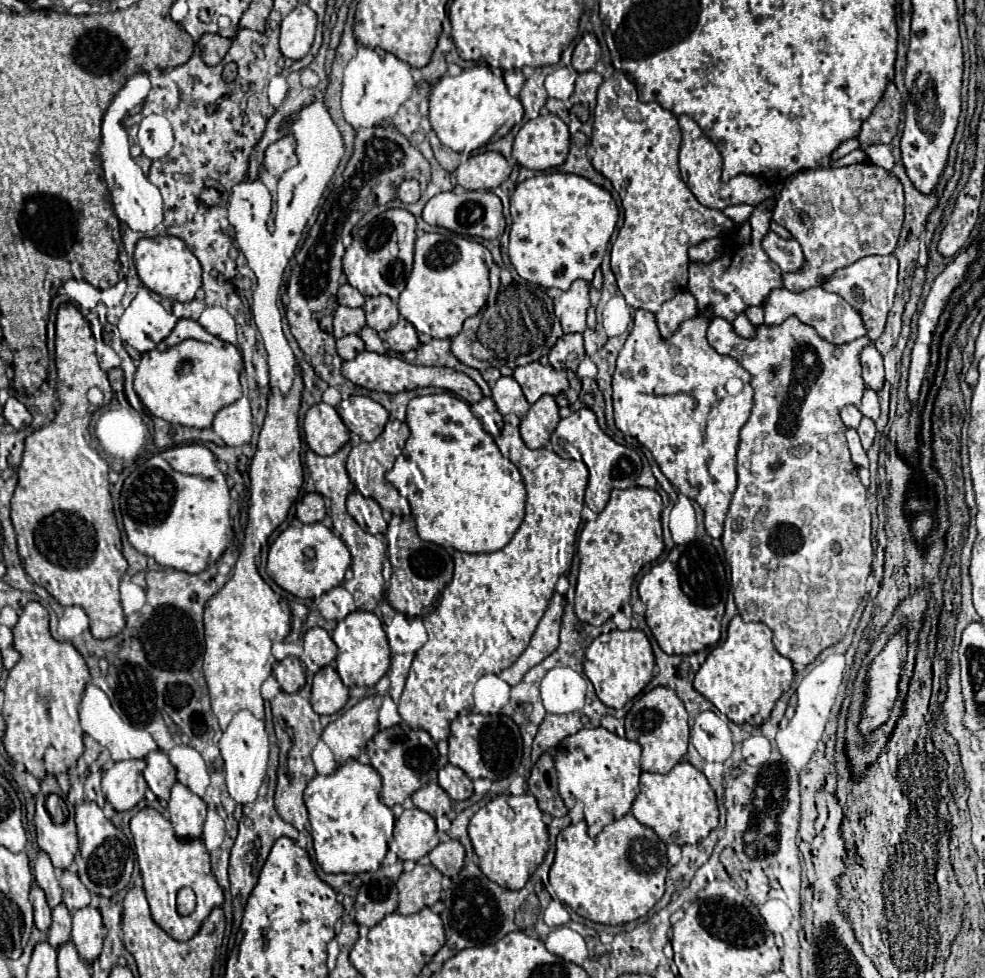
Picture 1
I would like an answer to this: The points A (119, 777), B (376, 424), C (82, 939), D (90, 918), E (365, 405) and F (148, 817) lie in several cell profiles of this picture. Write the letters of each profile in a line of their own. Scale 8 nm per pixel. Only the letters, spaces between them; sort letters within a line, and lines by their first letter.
A
B E
C D
F

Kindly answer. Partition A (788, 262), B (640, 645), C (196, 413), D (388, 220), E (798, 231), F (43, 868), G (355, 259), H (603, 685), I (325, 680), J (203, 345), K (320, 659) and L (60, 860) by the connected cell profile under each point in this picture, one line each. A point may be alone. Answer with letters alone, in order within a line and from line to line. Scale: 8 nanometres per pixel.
A
B H
C J
D G
E
F
I
K
L

